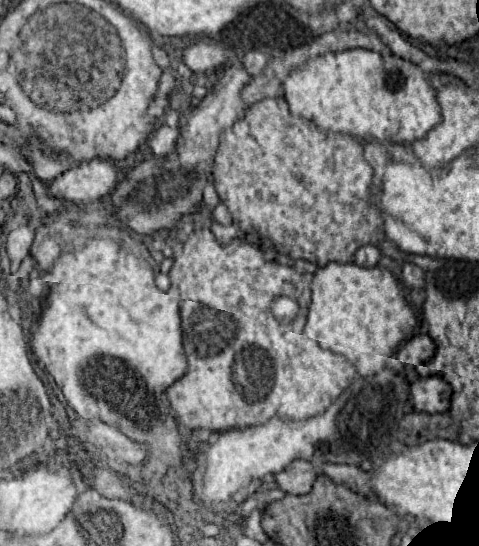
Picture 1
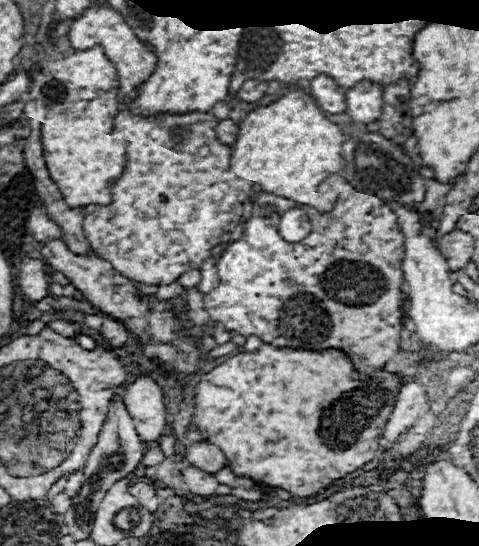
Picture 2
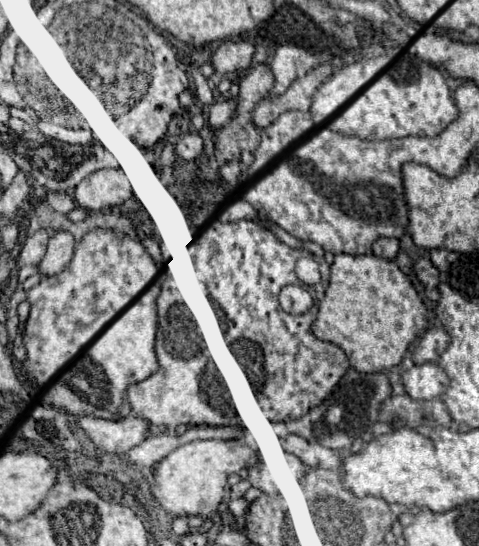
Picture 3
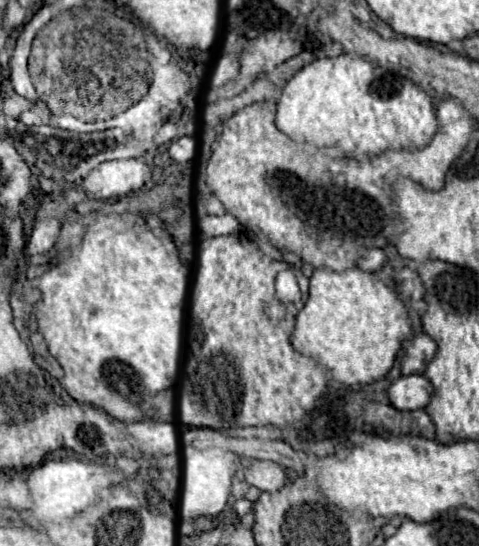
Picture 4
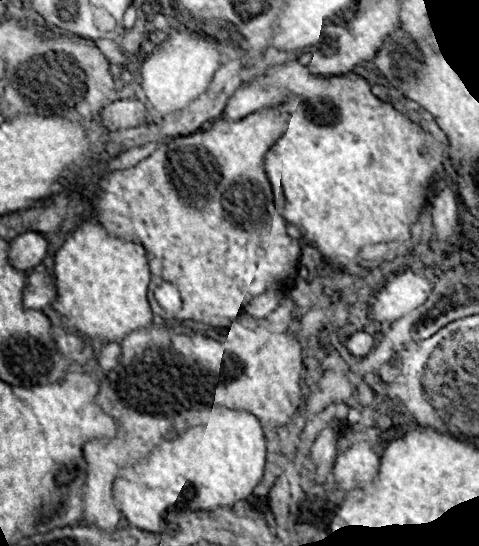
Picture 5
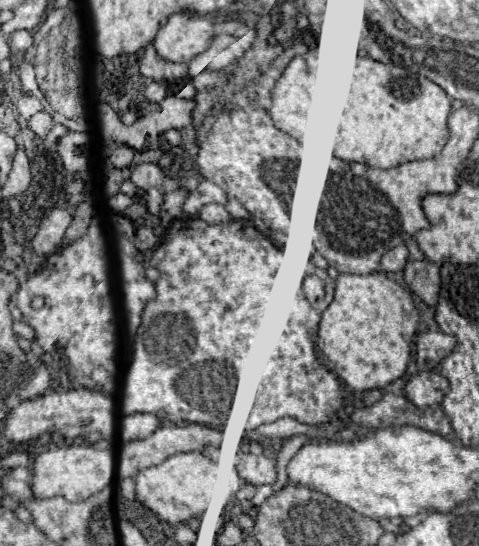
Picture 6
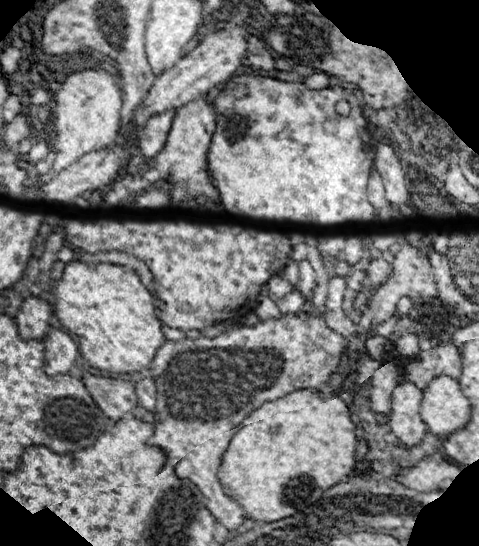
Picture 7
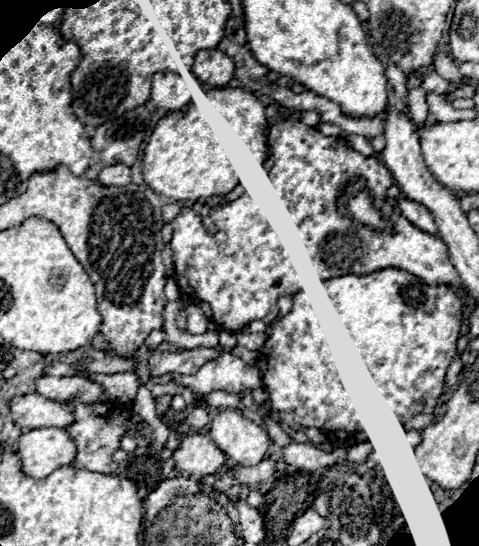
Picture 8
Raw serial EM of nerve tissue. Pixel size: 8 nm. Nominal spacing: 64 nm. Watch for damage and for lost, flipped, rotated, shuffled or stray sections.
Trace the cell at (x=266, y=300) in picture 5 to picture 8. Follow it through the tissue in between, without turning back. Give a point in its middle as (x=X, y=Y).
(x=196, y=325)

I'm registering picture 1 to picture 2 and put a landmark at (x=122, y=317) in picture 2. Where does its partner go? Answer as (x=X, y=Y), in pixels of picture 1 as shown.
(x=177, y=147)

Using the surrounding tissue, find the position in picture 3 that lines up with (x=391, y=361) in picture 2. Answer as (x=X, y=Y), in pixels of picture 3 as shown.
(x=149, y=418)

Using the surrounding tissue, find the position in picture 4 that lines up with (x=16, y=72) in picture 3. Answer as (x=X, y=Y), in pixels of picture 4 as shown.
(x=31, y=64)

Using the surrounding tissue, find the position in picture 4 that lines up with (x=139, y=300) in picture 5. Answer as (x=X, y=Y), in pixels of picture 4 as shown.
(x=318, y=299)

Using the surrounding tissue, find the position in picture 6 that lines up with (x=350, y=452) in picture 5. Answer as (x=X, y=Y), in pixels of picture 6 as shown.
(x=176, y=60)

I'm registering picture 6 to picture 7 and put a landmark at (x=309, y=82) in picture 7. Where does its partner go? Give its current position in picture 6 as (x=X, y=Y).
(x=36, y=344)

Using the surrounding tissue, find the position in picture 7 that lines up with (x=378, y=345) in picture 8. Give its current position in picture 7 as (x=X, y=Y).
(x=290, y=159)

